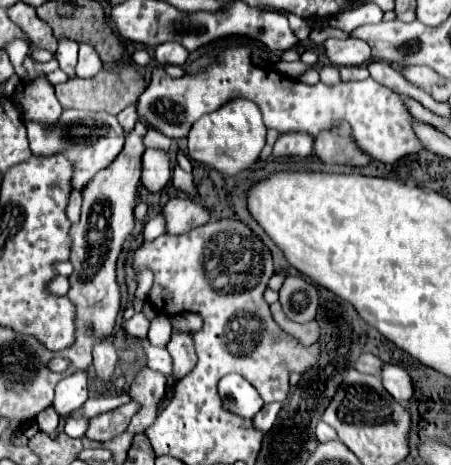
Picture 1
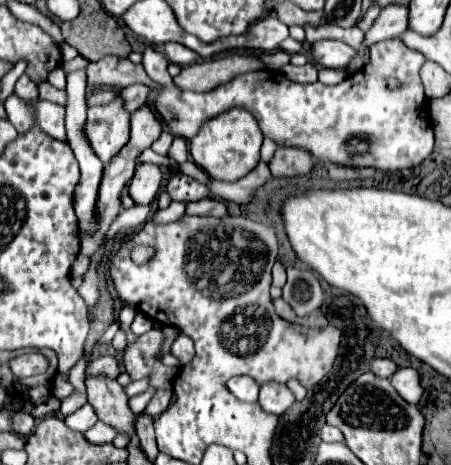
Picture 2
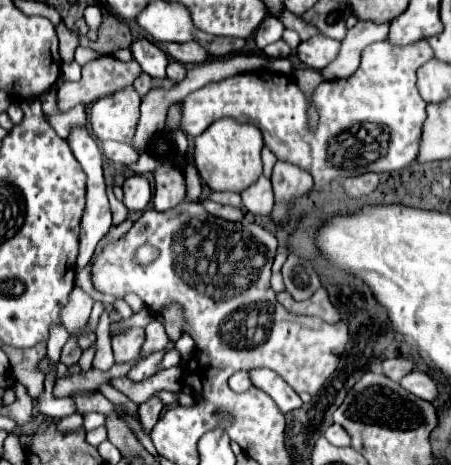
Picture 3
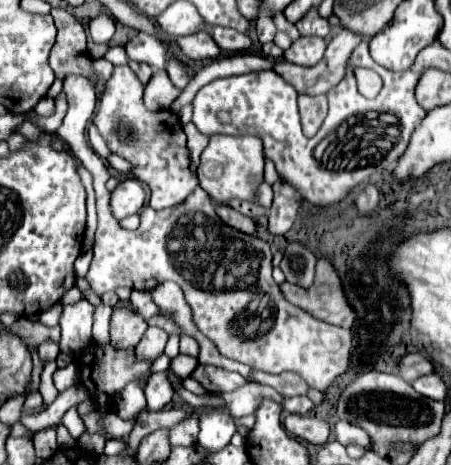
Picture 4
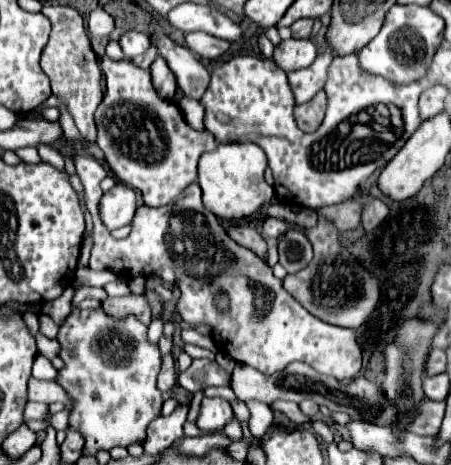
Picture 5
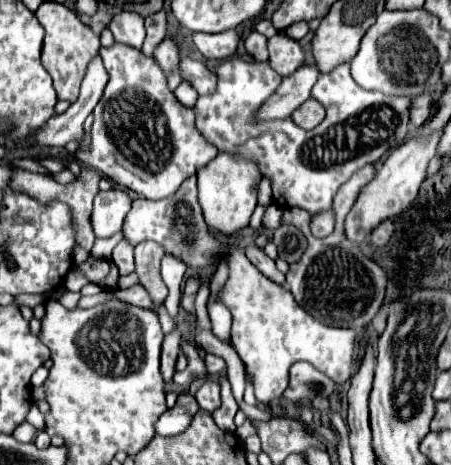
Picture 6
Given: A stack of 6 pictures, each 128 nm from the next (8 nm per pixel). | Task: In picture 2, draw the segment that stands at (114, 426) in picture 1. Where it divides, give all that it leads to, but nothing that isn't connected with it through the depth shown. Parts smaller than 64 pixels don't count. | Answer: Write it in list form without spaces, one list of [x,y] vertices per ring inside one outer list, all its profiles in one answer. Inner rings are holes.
[[[148,388],[146,392],[134,396],[134,398],[132,398],[132,412],[134,412],[134,414],[140,414],[140,412],[148,406],[148,402],[152,400],[154,394],[156,394],[156,390],[154,390],[154,388]],[[98,420],[98,424],[94,424],[88,432],[86,432],[86,438],[92,442],[92,444],[106,444],[106,442],[112,442],[116,438],[116,430],[108,424],[102,424]]]

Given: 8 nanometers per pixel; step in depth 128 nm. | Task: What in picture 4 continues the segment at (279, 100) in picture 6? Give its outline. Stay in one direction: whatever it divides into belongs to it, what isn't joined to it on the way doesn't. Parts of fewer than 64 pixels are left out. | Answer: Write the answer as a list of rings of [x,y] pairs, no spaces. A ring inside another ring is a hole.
[[[340,30],[328,44],[324,60],[320,64],[306,68],[306,66],[296,66],[286,60],[280,60],[274,64],[274,68],[288,84],[296,88],[298,94],[318,96],[328,92],[344,78],[352,48],[356,48],[362,40],[364,40],[362,36],[350,30]]]

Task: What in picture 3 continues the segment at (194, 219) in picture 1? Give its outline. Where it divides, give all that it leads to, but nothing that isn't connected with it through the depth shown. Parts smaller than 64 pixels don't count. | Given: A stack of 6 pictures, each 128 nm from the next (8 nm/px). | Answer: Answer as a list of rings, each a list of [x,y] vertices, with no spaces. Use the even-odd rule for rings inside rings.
[[[204,200],[202,204],[210,214],[214,214],[218,218],[224,218],[224,220],[230,220],[230,222],[240,222],[244,218],[244,212],[240,208],[222,206],[222,204],[216,204],[216,202],[210,202],[210,200]]]

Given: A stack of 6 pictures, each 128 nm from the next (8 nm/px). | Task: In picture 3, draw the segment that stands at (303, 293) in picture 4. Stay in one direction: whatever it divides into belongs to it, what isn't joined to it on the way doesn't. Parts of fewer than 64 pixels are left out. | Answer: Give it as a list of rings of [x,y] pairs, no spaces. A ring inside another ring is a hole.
[[[320,286],[320,288],[312,294],[312,298],[308,298],[306,302],[296,302],[296,300],[292,300],[292,296],[288,296],[286,290],[280,292],[280,294],[276,294],[276,298],[278,298],[278,302],[280,302],[286,310],[290,310],[290,312],[294,312],[294,314],[318,316],[318,318],[322,318],[322,320],[326,320],[326,322],[330,322],[330,324],[340,320],[340,314],[336,312],[334,304],[328,300],[328,292],[326,292],[324,286]]]

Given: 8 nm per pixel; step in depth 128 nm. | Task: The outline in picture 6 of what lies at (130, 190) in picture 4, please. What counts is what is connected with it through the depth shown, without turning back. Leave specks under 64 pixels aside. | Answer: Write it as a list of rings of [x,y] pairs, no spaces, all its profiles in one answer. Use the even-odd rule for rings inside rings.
[[[112,188],[108,192],[98,192],[94,198],[94,208],[90,214],[92,230],[96,238],[110,238],[122,230],[122,222],[130,212],[132,200],[126,192]]]

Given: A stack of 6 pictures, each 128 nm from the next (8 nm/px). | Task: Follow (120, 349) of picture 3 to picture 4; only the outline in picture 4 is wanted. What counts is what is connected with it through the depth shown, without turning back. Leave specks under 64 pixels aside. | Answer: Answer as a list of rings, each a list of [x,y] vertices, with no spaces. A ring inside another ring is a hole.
[[[126,306],[114,308],[110,320],[110,338],[116,348],[130,348],[132,344],[138,344],[146,328],[148,328],[146,320],[134,310]]]

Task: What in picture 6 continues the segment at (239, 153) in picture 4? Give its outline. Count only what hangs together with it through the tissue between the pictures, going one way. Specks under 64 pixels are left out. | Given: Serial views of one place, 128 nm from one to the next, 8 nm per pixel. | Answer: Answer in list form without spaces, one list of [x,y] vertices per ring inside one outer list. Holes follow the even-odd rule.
[[[220,152],[208,166],[198,170],[198,202],[204,220],[210,228],[220,234],[236,234],[248,226],[250,216],[256,208],[258,182],[262,180],[256,164],[244,158],[234,158]]]

